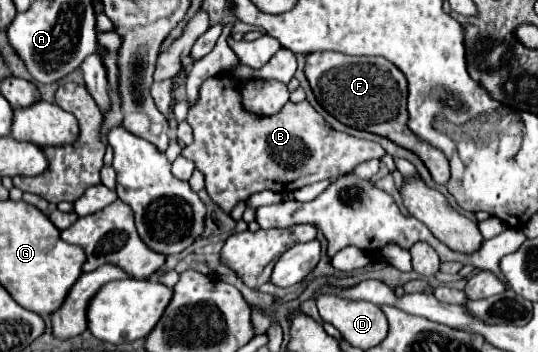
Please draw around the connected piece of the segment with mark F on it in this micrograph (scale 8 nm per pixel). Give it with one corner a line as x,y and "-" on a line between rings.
312,52
306,56
304,74
320,106
334,118
338,118
342,124
384,136
394,144
414,152
426,164
436,184
446,184
450,180
448,160
442,156
442,152
430,148
430,144
422,144
416,136
410,136
410,130
406,128
406,78
386,58
346,56
338,52

